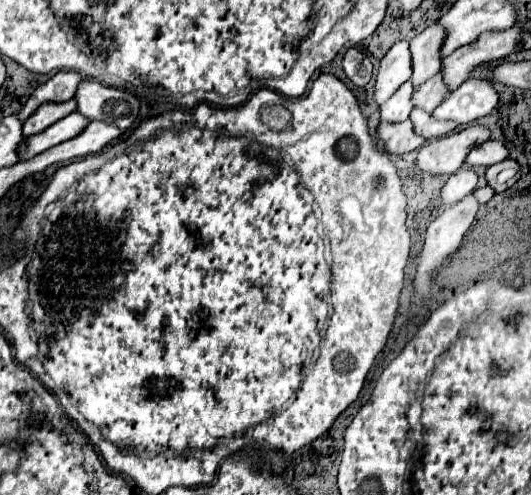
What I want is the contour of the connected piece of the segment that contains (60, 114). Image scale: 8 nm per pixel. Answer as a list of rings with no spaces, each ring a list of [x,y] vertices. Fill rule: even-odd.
[[[75,100],[61,102],[61,104],[39,106],[39,110],[29,120],[25,120],[25,124],[23,124],[23,136],[33,136],[33,134],[39,134],[41,130],[47,130],[51,124],[55,124],[57,120],[65,118],[67,114],[71,114],[75,110],[77,110]]]

